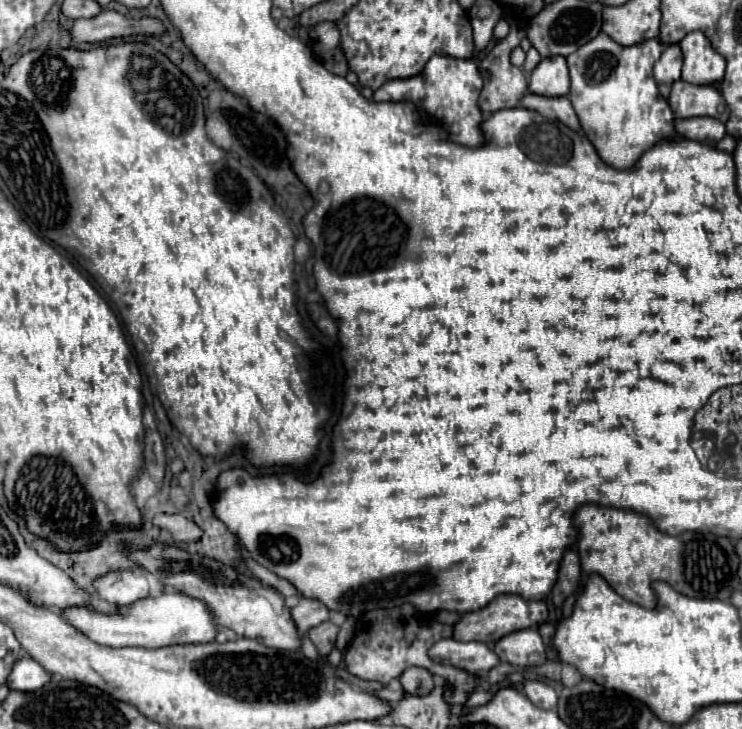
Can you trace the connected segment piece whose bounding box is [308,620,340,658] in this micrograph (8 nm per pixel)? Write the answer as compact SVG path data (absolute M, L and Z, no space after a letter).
M328 620L308 630L308 638L314 642L314 646L316 646L316 650L318 650L318 654L320 654L322 658L326 658L328 652L334 648L334 640L336 640L338 630L340 630L340 628L338 628L336 624L328 622Z

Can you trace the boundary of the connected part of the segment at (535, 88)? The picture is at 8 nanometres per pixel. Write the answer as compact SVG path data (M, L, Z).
M542 58L530 76L528 90L542 96L566 96L570 88L566 58Z

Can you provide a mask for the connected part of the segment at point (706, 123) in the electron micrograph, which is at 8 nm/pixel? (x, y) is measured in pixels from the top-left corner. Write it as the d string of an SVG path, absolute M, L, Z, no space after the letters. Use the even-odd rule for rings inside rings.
M688 118L676 120L676 130L698 142L718 142L726 134L726 126L716 118Z

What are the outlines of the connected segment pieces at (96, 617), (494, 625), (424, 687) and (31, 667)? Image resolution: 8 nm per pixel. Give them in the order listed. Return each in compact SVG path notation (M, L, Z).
M166 590L160 596L140 598L134 606L116 606L116 612L90 610L86 606L68 606L60 612L70 626L82 630L86 638L102 646L142 646L142 648L162 648L170 644L200 644L210 642L216 636L216 624L206 606L180 594L176 590Z
M500 594L498 598L494 598L494 602L490 602L488 606L484 606L482 610L474 610L464 614L456 624L454 624L454 634L452 638L458 642L484 642L484 644L494 644L496 640L500 640L502 636L514 632L514 630L524 630L536 624L542 624L548 616L548 608L544 602L528 602L522 600L520 596L512 596L512 594Z
M408 668L402 672L400 676L400 682L404 686L404 690L408 694L414 694L414 696L426 696L432 688L434 688L434 682L432 682L432 674L424 668Z
M24 656L16 662L12 674L8 676L8 686L20 692L34 692L52 680L52 674L42 670L42 664L34 662L34 658Z

